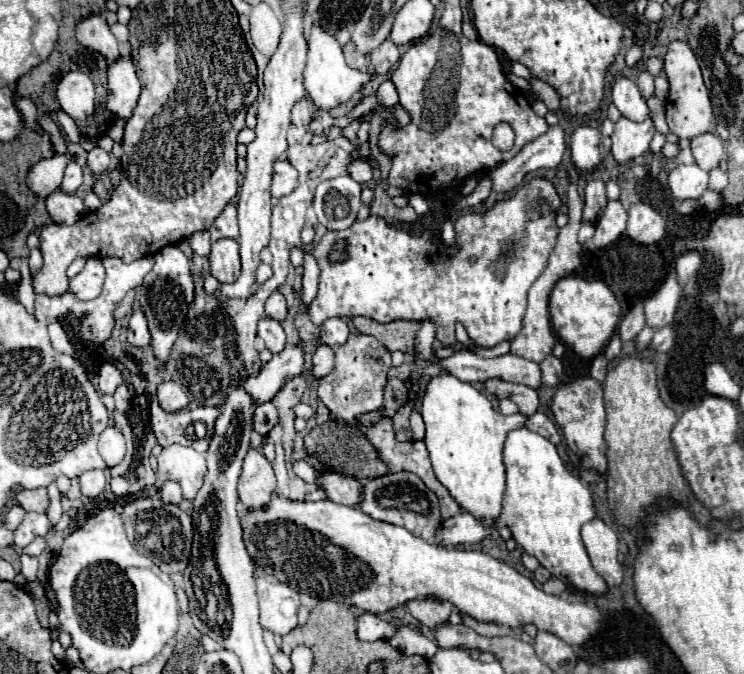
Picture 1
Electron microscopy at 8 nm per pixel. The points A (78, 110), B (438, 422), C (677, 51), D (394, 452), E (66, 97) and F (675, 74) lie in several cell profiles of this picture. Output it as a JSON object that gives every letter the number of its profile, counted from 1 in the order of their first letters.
{"A":1,"B":2,"C":3,"D":4,"E":1,"F":3}

